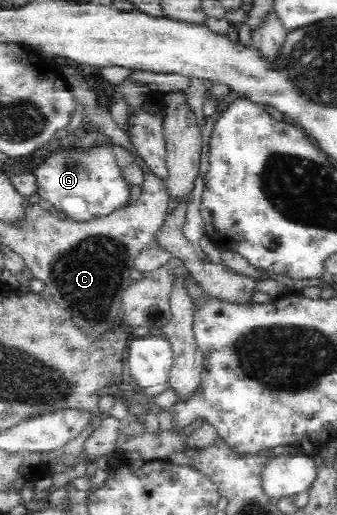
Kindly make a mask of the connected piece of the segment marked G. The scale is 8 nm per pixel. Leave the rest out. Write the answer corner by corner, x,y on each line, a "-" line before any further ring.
98,144
88,149
70,145
67,149
54,149
30,172
36,179
41,204
55,213
66,213
72,221
88,223
130,206
131,186
122,176
112,145

